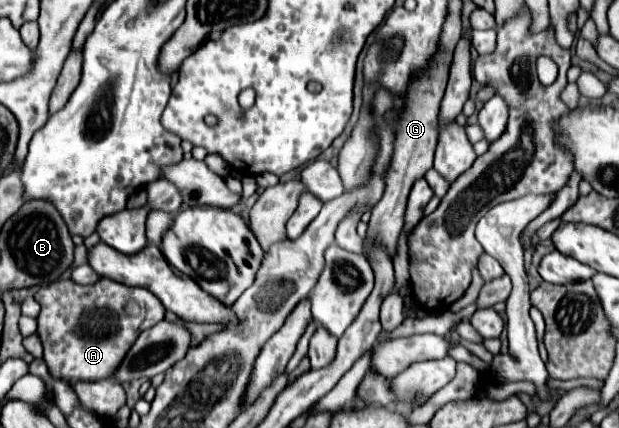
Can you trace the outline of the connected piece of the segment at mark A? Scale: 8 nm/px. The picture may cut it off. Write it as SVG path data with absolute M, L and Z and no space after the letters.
M108 278L98 284L76 284L72 280L58 280L42 286L34 298L42 306L38 322L38 338L44 348L44 362L56 380L74 386L76 382L108 380L122 364L130 344L138 332L152 328L164 318L162 302L144 288L132 288Z

